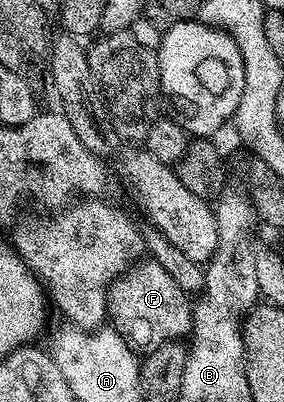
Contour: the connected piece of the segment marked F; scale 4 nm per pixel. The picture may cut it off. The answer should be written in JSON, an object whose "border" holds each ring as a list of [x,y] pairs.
{"border":[[[145,258],[142,264],[134,263],[128,270],[122,272],[109,287],[107,320],[111,327],[129,343],[134,352],[148,354],[168,343],[169,340],[180,341],[188,337],[193,330],[193,309],[190,297],[181,289],[179,282],[175,282],[175,278],[171,278],[171,274],[167,274],[167,270],[163,270],[163,266],[159,266],[156,260]]]}

